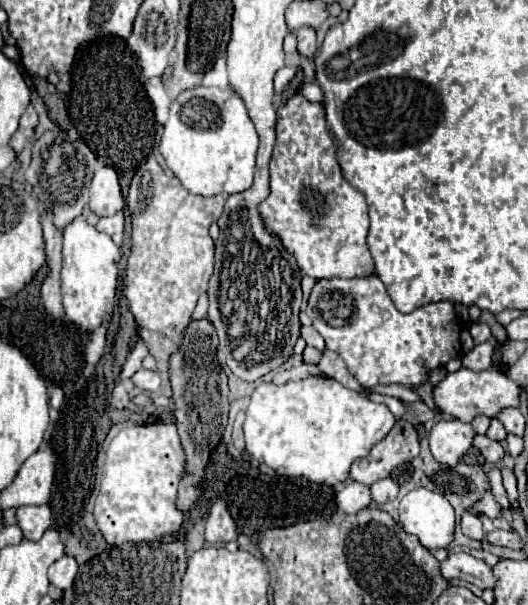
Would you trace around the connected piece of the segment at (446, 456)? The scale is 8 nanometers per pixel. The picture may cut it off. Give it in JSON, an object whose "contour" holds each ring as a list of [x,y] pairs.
{"contour":[[[440,421],[430,431],[430,451],[434,459],[446,467],[456,467],[472,447],[474,431],[464,421]]]}

